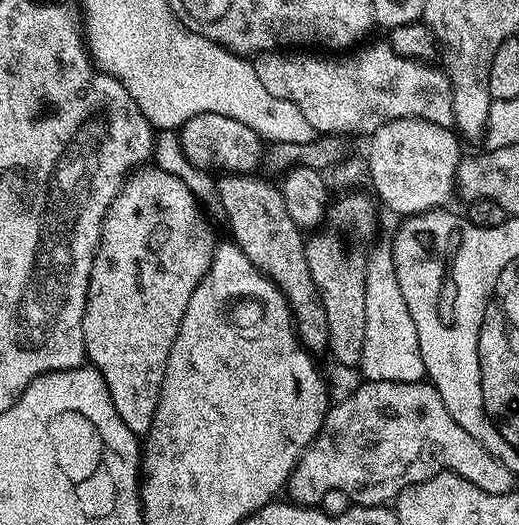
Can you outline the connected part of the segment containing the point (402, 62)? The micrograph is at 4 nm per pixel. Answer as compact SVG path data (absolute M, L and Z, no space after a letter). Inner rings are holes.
M389 43L360 49L344 55L317 55L321 57L312 57L309 51L259 53L253 70L271 95L295 103L321 135L372 135L379 127L404 117L453 125L453 89L440 68L401 57Z

